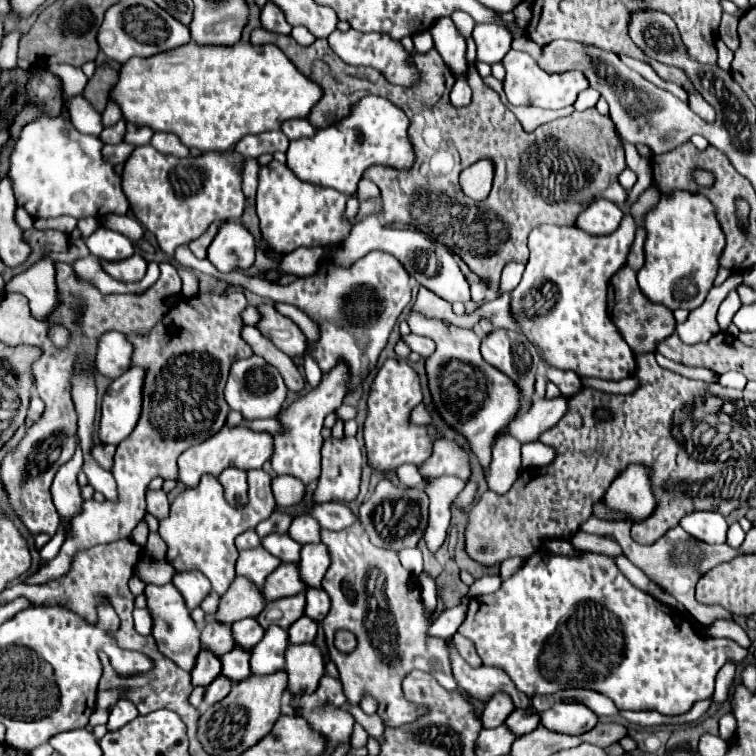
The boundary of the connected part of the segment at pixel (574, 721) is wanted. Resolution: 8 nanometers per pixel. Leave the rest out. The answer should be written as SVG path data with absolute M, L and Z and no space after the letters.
M554 704L550 710L540 714L540 724L552 732L568 734L568 736L582 736L584 732L592 730L598 722L598 716L584 704Z

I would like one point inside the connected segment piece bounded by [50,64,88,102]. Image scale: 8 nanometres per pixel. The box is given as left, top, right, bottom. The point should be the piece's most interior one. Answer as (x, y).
(73, 80)

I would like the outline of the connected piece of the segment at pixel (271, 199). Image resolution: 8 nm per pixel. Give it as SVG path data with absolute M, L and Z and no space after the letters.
M272 162L268 170L258 172L258 194L256 194L256 214L260 218L262 238L268 242L270 250L276 254L288 254L300 246L326 246L328 242L342 242L350 226L356 222L344 222L342 212L346 206L346 196L334 192L332 188L314 186L310 182L298 180L290 170L280 170L278 162Z

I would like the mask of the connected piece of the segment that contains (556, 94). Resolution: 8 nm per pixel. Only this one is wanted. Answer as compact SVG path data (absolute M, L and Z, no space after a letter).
M510 50L508 56L502 60L506 68L506 78L504 78L504 92L510 104L534 104L540 108L566 108L572 106L578 92L588 88L588 80L580 70L570 70L562 74L548 74L542 68L538 68L538 62L528 56L526 52Z

